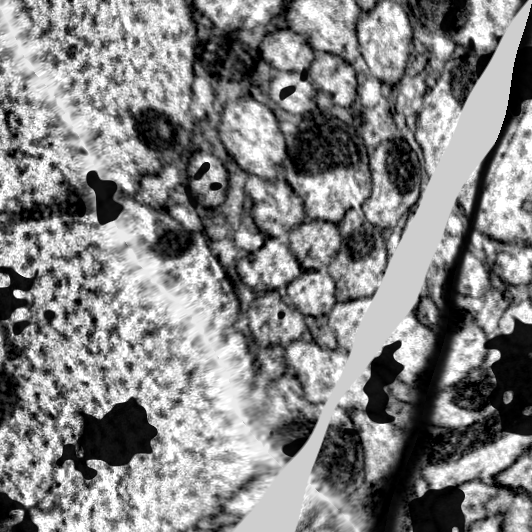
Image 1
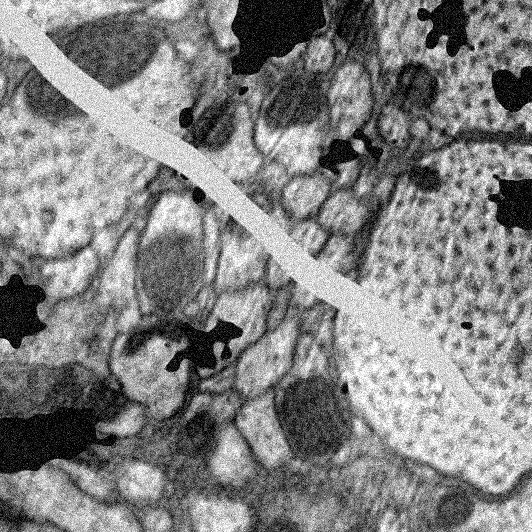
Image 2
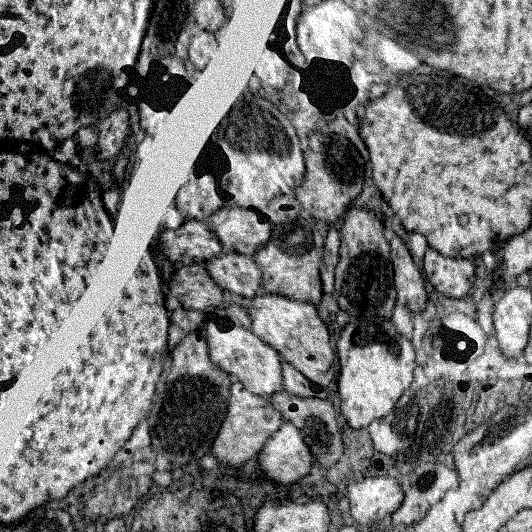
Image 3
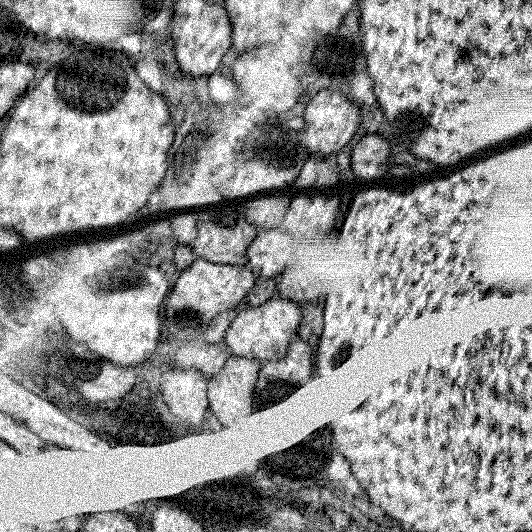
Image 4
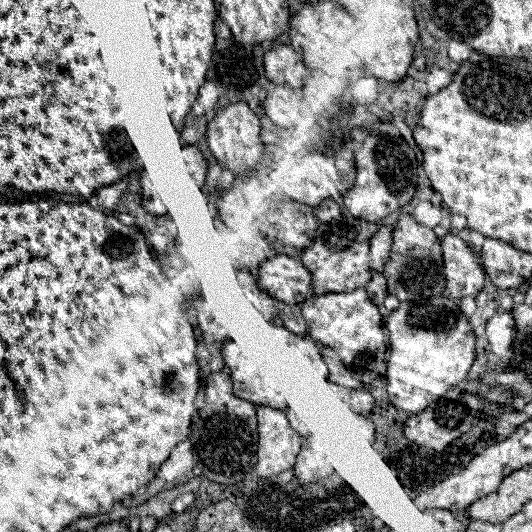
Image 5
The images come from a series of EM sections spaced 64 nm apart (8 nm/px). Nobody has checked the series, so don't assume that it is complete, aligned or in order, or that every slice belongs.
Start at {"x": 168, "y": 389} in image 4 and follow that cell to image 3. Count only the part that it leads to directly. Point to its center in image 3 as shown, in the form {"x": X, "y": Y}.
{"x": 287, "y": 458}

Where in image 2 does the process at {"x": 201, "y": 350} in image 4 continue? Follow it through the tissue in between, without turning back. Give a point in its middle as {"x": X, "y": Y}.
{"x": 194, "y": 432}

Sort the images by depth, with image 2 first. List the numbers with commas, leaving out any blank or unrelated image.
2, 3, 1, 5, 4

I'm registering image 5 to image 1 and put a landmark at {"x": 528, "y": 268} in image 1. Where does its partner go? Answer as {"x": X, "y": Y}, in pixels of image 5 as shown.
{"x": 523, "y": 277}

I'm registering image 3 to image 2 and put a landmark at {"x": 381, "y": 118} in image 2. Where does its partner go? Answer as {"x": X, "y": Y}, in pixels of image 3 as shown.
{"x": 127, "y": 126}

